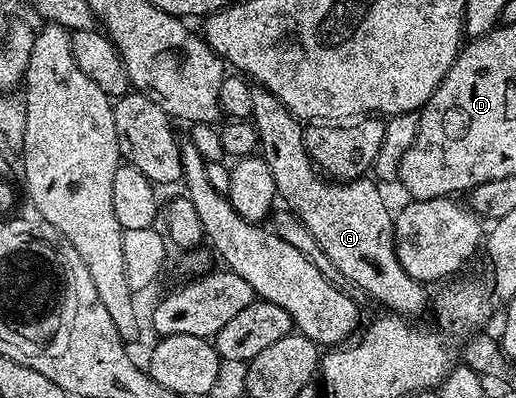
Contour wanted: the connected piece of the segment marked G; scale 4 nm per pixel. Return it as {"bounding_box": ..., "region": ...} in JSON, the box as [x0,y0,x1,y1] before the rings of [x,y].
{"bounding_box":[249,84,428,316],"region":[[[257,84],[251,85],[252,92],[252,112],[250,113],[249,121],[253,123],[255,130],[258,133],[258,148],[260,149],[260,157],[264,160],[264,164],[268,164],[268,169],[272,172],[272,180],[276,180],[276,195],[279,199],[286,201],[285,209],[294,217],[300,219],[308,228],[308,232],[316,240],[316,244],[320,244],[320,248],[324,252],[324,256],[328,256],[328,260],[332,260],[332,264],[336,264],[336,268],[340,268],[340,272],[344,272],[344,276],[348,280],[352,280],[352,284],[357,286],[357,289],[362,294],[366,293],[368,297],[375,298],[382,306],[387,306],[387,311],[393,312],[399,316],[411,316],[410,314],[422,314],[428,310],[428,302],[426,306],[426,290],[427,287],[423,283],[418,282],[412,276],[408,276],[404,272],[404,268],[400,268],[400,260],[394,255],[394,224],[392,221],[392,210],[386,207],[386,202],[382,199],[382,194],[379,183],[371,180],[369,177],[353,178],[350,182],[339,182],[331,180],[329,177],[323,176],[314,161],[310,159],[310,153],[306,150],[306,135],[304,133],[303,123],[294,113],[288,108],[284,108],[284,104],[280,104],[280,100],[272,92],[268,92],[264,87]]]}

